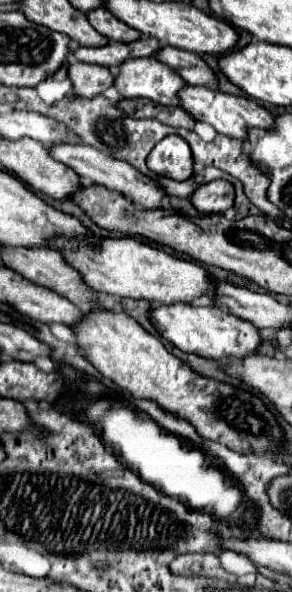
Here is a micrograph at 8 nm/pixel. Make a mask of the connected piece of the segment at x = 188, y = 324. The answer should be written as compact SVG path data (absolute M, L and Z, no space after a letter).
M175 303L175 305L153 305L151 319L161 337L173 343L177 349L185 353L197 353L207 359L229 359L243 357L255 353L261 343L259 329L249 325L249 321L241 321L231 313L225 313L217 305L191 305L191 303Z

